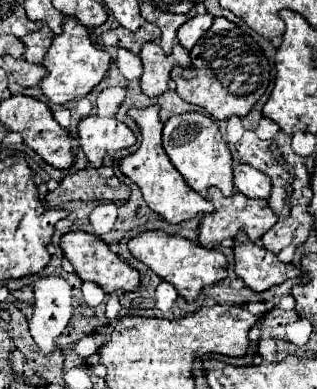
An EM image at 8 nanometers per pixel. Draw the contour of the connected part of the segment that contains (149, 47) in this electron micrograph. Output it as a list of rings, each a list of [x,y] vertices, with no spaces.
[[[146,42],[140,52],[142,64],[144,64],[144,74],[140,78],[142,90],[146,96],[158,96],[168,90],[168,80],[170,80],[170,70],[174,66],[190,66],[190,56],[188,50],[180,44],[174,46],[172,54],[164,54],[164,50],[156,42]]]

